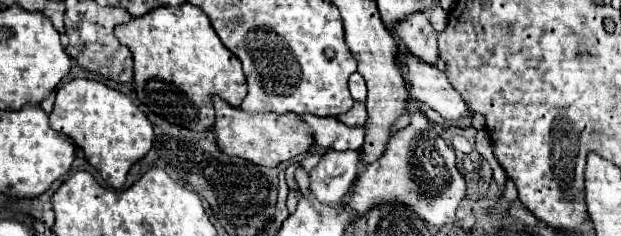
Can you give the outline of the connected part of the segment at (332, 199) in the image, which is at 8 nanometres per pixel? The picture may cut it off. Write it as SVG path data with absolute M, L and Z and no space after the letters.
M329 151L309 173L309 191L321 203L339 203L351 189L361 163L359 151Z

